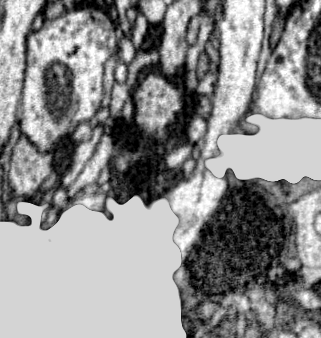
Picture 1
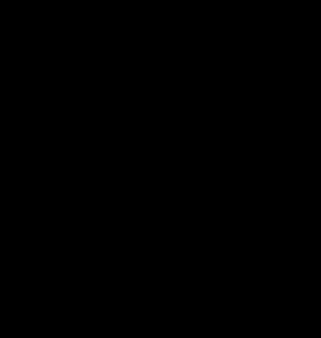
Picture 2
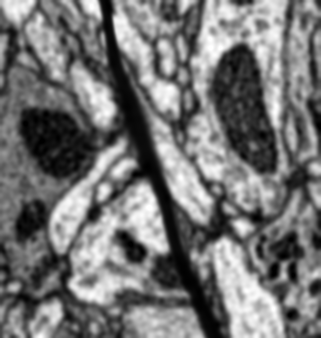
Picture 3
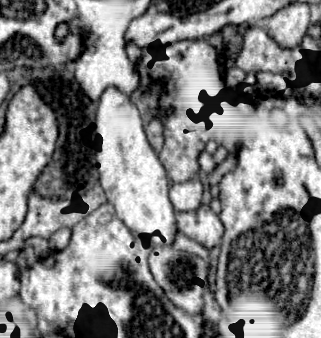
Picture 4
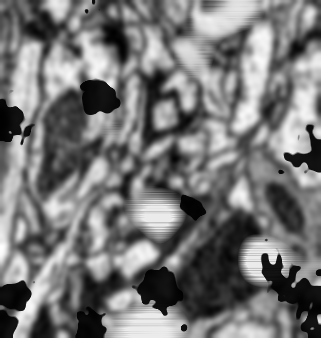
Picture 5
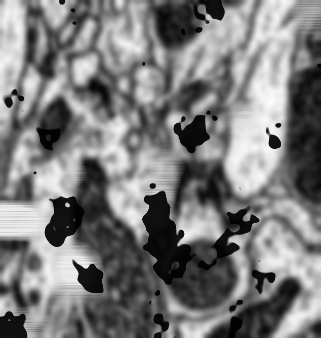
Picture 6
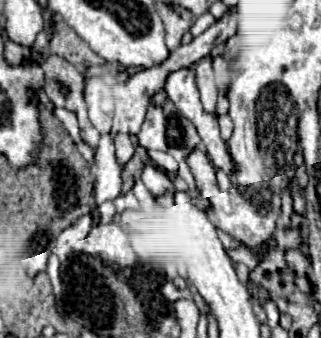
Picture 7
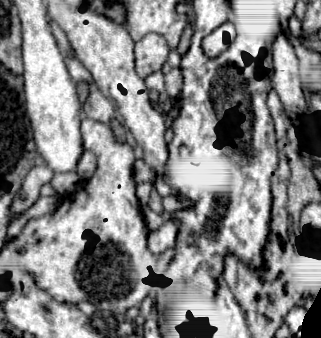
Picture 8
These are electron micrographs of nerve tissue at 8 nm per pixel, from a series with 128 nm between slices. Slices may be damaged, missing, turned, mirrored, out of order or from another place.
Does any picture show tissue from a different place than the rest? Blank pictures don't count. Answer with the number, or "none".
none

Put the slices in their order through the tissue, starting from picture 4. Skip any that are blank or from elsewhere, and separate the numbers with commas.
4, 6, 8, 3, 7, 5, 1

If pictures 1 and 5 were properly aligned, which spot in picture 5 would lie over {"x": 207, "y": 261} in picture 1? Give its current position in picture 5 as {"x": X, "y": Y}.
{"x": 210, "y": 283}

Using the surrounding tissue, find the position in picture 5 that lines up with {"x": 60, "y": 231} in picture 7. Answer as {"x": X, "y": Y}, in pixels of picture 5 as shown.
{"x": 277, "y": 214}

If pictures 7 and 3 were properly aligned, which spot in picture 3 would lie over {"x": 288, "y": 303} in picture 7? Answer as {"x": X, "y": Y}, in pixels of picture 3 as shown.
{"x": 296, "y": 261}

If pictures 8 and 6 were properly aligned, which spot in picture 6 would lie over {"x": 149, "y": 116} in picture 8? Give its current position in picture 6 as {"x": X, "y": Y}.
{"x": 167, "y": 118}

